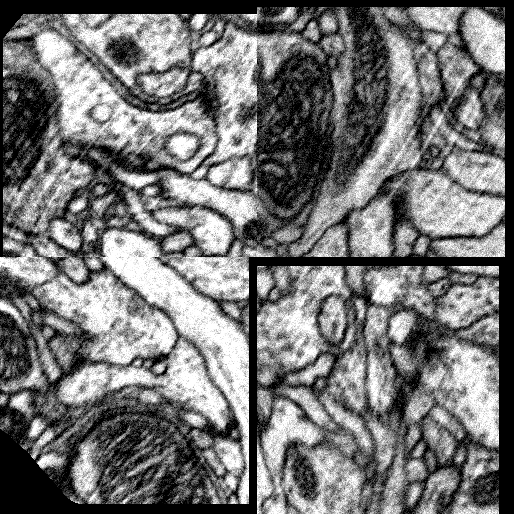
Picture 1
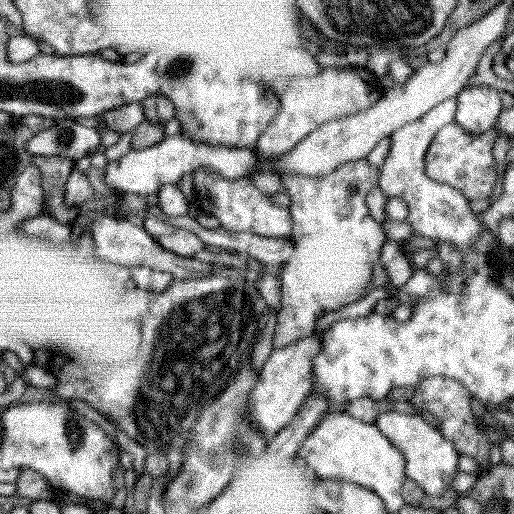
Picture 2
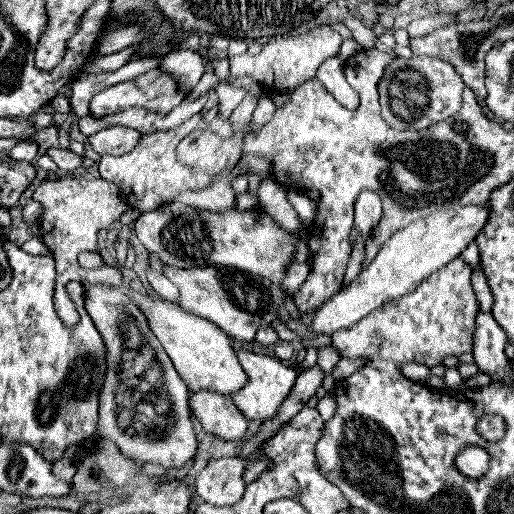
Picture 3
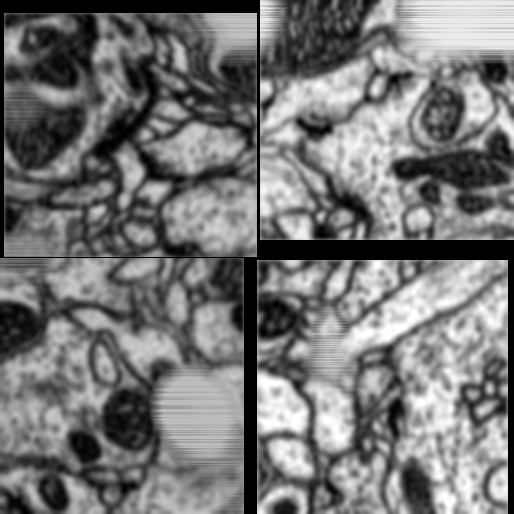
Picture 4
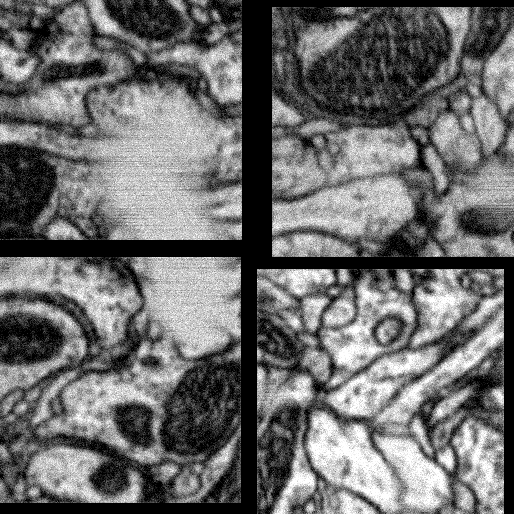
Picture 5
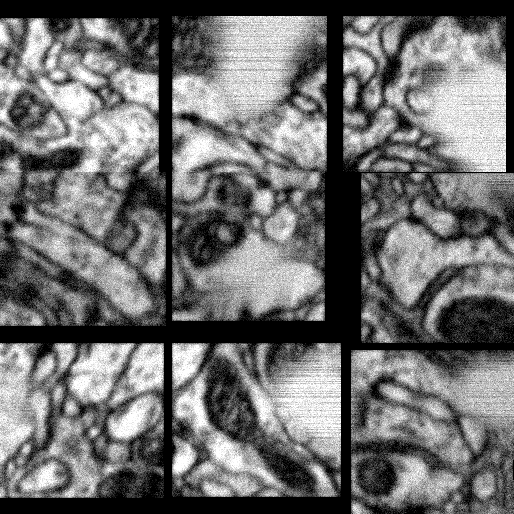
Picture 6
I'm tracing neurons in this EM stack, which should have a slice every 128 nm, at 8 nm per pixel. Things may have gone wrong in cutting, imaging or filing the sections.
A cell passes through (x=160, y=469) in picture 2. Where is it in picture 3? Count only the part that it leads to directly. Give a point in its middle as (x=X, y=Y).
(x=65, y=469)

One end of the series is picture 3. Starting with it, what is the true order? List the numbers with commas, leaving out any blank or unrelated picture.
3, 4, 6, 5, 1, 2

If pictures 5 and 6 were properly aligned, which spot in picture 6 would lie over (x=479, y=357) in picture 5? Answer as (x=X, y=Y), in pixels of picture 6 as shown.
(x=30, y=250)

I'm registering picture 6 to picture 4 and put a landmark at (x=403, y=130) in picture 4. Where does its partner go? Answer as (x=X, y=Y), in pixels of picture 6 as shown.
(x=69, y=124)

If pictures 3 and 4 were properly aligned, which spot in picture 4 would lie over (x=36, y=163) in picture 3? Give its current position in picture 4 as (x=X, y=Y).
(x=91, y=233)

